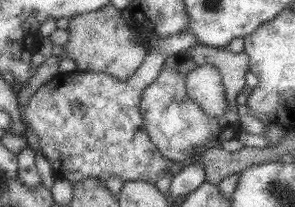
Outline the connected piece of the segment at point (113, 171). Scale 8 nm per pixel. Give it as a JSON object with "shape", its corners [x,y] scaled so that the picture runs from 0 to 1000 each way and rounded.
{"shape":[[[631,155],[586,169],[583,184],[532,184],[522,227],[495,256],[478,319],[427,391],[400,391],[356,353],[254,343],[203,353],[125,430],[88,483],[81,517],[68,517],[71,565],[85,604],[98,604],[98,623],[112,623],[112,643],[132,662],[132,729],[166,778],[190,860],[247,884],[295,860],[359,870],[369,855],[403,855],[417,874],[478,870],[519,889],[553,845],[576,841],[566,773],[536,739],[481,614],[485,570],[471,536],[471,498],[495,425],[542,362],[566,280],[647,237],[668,208],[668,188]]]}

